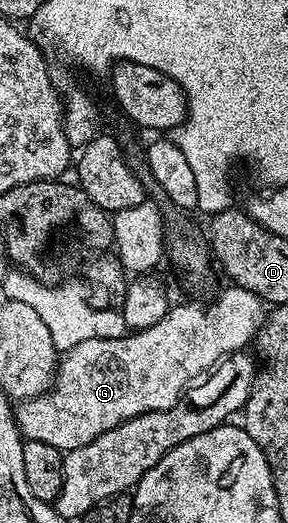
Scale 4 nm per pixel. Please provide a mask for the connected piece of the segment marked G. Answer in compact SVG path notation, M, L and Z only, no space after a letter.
M226 286L226 289L205 308L202 304L178 304L175 303L164 314L164 318L160 318L160 322L156 322L156 326L148 326L143 332L131 331L129 334L120 338L93 338L80 345L72 347L64 352L59 359L57 369L54 373L54 382L50 389L43 396L33 396L31 400L19 403L16 408L16 421L18 431L22 433L26 440L35 440L36 442L48 442L48 446L56 446L56 450L62 453L71 452L80 446L88 446L88 442L92 442L96 438L100 438L100 434L104 434L108 430L112 430L116 426L120 426L124 422L128 422L132 418L136 418L140 414L148 414L149 412L163 412L169 408L173 408L179 400L182 399L187 388L191 387L207 370L213 369L215 365L233 356L234 353L243 351L247 346L246 343L253 341L257 337L258 330L266 320L268 308L262 299L256 294L252 294L252 290L244 290L237 286Z

